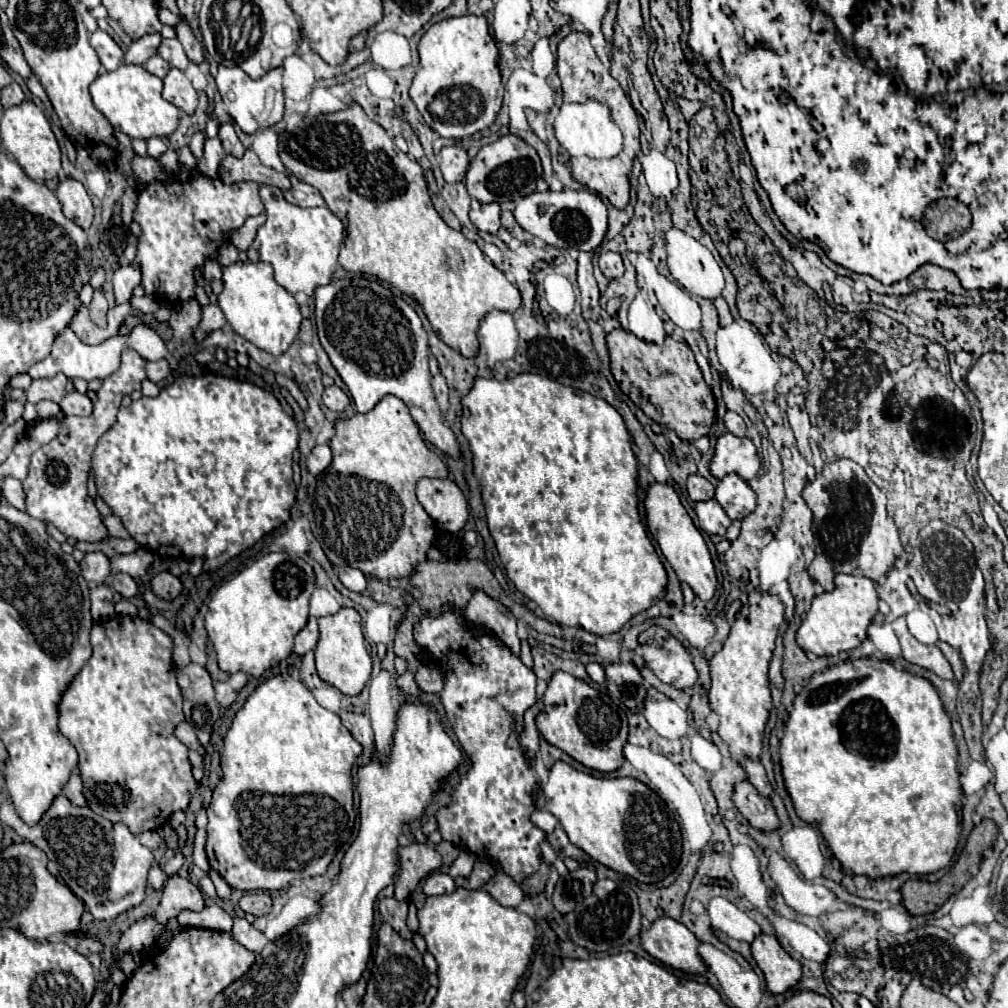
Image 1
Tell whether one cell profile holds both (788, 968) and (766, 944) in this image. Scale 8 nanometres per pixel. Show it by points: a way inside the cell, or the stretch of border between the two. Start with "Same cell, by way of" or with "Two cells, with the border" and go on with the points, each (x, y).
Same cell, by way of (775, 960)

